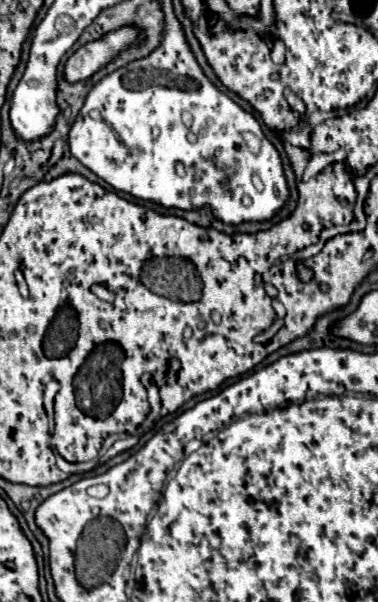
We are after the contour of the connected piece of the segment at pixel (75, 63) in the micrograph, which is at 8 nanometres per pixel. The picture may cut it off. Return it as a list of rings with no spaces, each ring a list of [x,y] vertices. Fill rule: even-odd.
[[[122,27],[104,35],[98,41],[80,47],[64,65],[64,77],[68,83],[78,83],[90,79],[100,67],[110,63],[118,53],[130,47],[140,37],[136,27]]]

